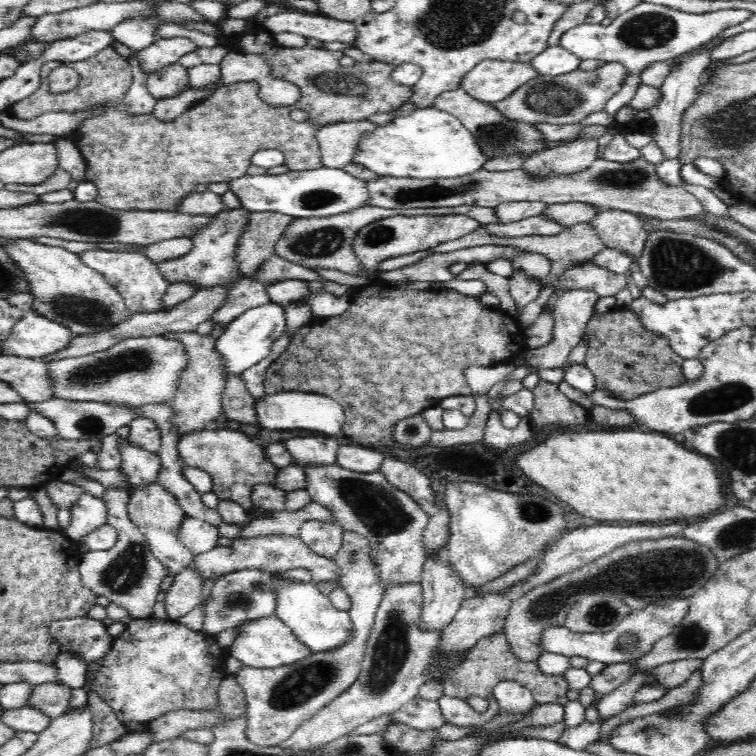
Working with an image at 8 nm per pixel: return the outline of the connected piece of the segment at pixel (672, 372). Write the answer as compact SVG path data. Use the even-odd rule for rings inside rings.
M630 308L592 315L584 338L587 340L585 365L594 374L597 388L611 390L620 400L686 382L682 374L684 359L672 350L670 340L646 331L642 320Z

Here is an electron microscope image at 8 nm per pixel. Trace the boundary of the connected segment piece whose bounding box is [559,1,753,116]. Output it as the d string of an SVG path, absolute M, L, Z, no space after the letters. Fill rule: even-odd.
M642 1L637 7L621 14L610 25L582 23L560 36L559 45L580 60L619 62L626 67L628 78L624 88L614 95L603 108L614 116L620 108L630 104L640 83L640 73L652 62L669 61L680 54L694 50L706 42L722 34L730 26L738 26L748 20L753 12L744 9L726 9L704 14L690 14L681 10L673 10L669 6Z

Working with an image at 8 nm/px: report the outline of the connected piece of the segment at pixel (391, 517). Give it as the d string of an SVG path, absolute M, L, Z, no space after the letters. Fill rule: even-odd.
M296 461L294 466L304 469L306 490L312 501L333 512L336 523L345 530L365 536L371 548L371 557L377 569L384 591L394 584L418 584L426 562L422 532L428 524L428 514L409 494L392 486L382 472L356 473L337 464L331 466L302 467Z

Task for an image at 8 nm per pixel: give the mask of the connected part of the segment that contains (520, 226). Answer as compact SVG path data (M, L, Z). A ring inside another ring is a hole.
M540 214L530 218L524 218L517 222L507 224L481 226L482 230L489 232L494 237L522 238L522 236L556 236L564 232L566 228L551 220L548 216Z

